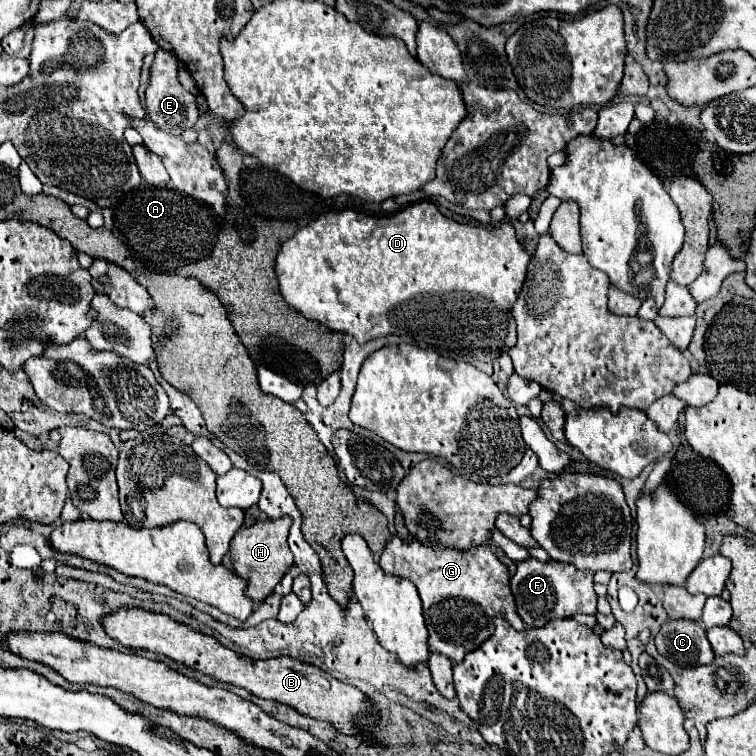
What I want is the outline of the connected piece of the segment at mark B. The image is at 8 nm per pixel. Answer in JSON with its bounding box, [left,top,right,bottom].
[101,607,369,735]

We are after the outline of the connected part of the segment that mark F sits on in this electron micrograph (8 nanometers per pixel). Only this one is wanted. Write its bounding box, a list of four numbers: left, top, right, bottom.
[511,559,597,627]

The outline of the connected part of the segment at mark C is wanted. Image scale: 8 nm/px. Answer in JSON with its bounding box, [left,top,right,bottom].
[655,619,715,667]

